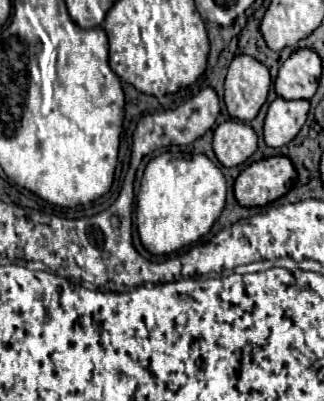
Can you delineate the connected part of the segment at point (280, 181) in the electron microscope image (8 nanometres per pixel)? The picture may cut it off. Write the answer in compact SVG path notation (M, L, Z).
M270 156L250 164L234 182L234 194L240 206L266 206L284 196L296 178L292 162L284 156Z

